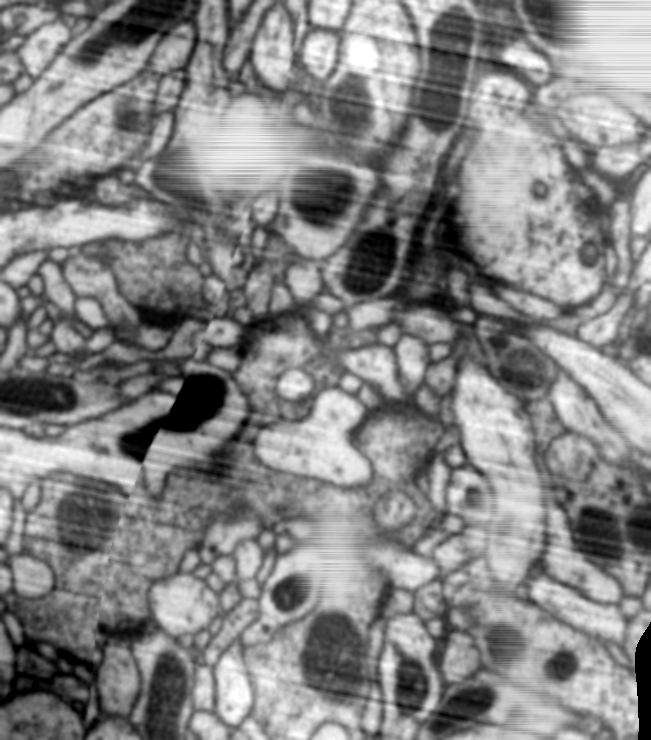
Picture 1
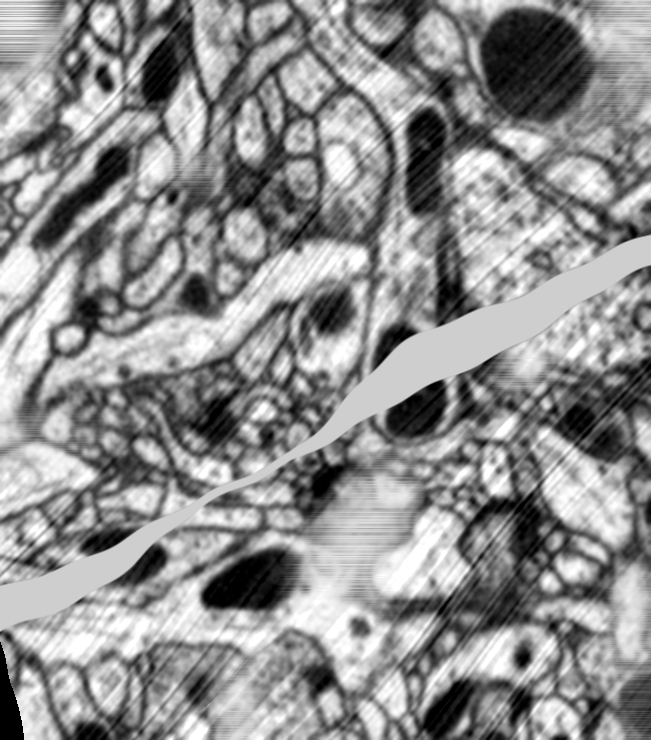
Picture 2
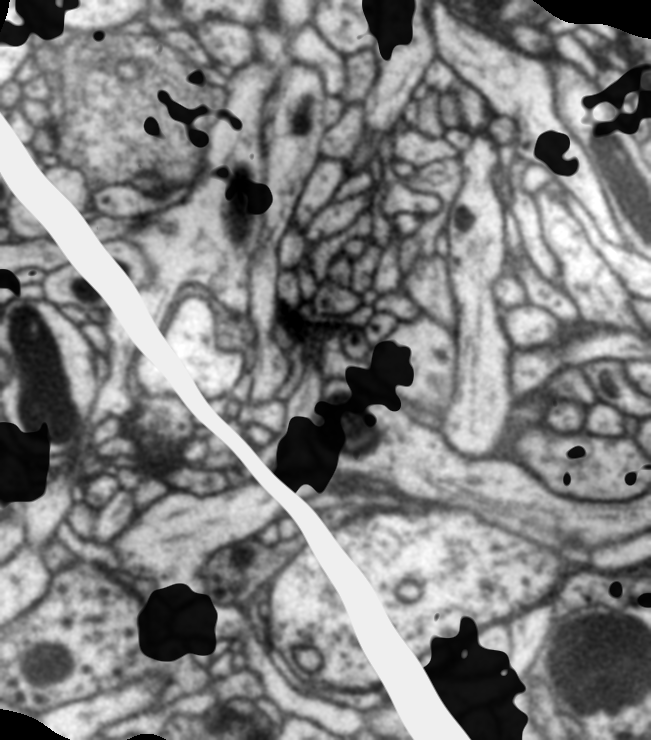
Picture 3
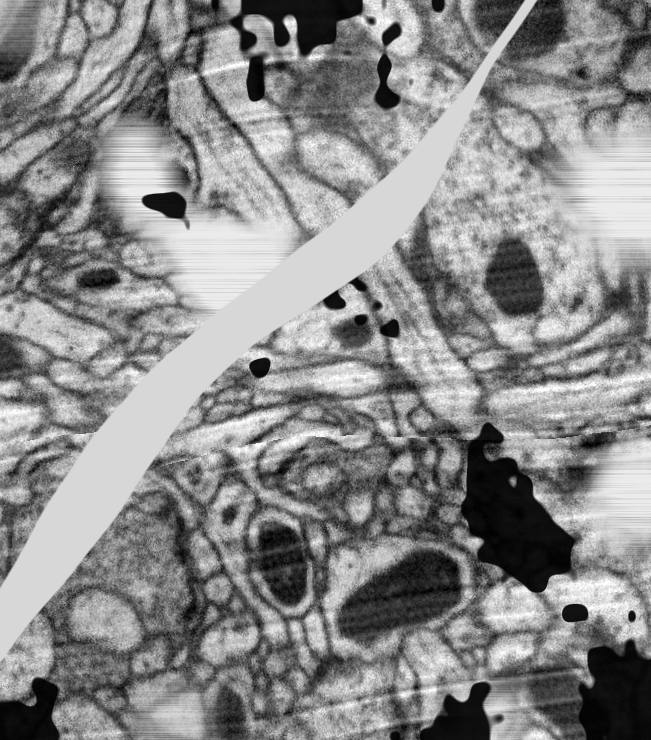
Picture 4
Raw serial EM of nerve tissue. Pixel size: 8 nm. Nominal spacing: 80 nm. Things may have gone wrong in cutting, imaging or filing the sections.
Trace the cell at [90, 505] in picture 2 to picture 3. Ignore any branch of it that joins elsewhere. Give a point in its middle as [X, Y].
[306, 46]

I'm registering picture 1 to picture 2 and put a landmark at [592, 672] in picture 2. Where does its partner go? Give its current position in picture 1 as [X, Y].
[453, 597]

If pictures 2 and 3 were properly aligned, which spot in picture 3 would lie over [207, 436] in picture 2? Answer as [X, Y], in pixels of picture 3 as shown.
[386, 221]

